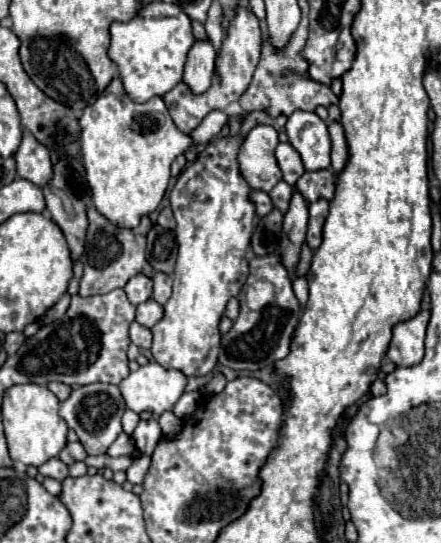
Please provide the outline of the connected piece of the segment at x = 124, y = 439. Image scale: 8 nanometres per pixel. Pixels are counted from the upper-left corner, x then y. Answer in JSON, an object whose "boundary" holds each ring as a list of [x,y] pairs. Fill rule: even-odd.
{"boundary":[[[124,432],[108,448],[108,456],[126,456],[126,454],[134,454],[134,452],[136,452],[136,446],[134,446],[132,438],[128,434],[124,434]]]}

